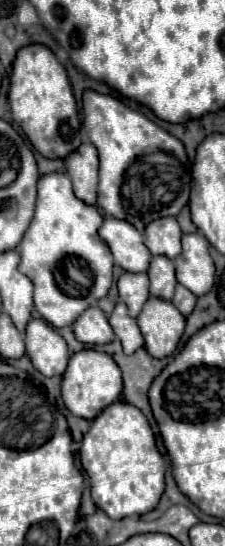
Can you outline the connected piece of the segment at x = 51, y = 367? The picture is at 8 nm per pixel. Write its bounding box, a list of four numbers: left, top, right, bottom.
[25,320,69,376]

